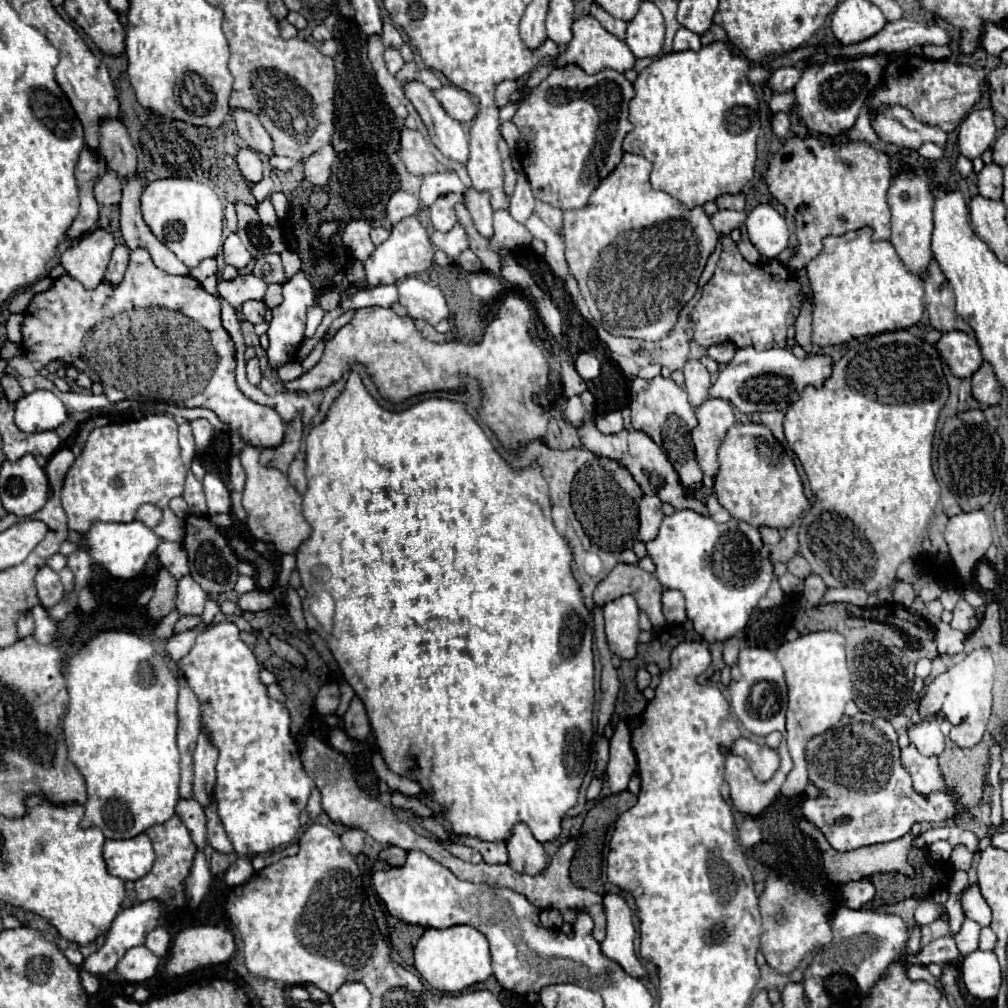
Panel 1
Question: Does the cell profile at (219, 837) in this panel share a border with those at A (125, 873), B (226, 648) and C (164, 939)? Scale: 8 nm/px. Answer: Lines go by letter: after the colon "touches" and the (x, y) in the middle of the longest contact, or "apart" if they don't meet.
A: apart
B: touches (222, 824)
C: apart

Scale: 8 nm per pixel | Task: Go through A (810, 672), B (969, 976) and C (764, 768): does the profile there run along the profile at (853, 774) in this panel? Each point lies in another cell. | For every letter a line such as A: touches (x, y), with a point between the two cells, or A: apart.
A: touches (807, 744)
B: apart
C: apart

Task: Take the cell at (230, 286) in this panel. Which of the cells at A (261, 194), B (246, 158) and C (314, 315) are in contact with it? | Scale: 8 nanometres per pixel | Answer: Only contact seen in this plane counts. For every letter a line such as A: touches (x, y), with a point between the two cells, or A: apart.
A: apart
B: apart
C: apart

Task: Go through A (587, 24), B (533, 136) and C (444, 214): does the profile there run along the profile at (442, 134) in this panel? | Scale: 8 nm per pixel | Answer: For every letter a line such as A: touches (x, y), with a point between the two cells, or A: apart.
A: apart
B: apart
C: apart

